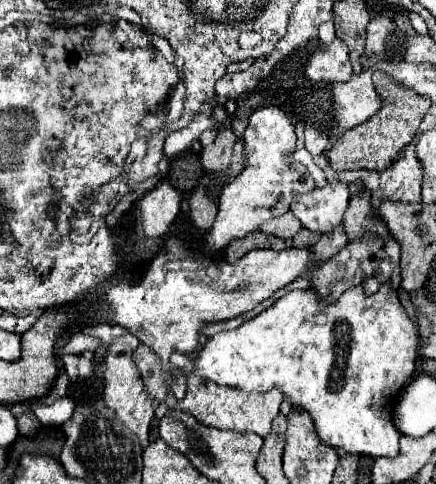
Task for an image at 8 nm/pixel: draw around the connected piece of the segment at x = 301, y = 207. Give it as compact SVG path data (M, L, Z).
M343 181L315 187L309 193L297 195L291 205L291 213L309 231L329 233L343 221L343 213L349 203L349 185Z

